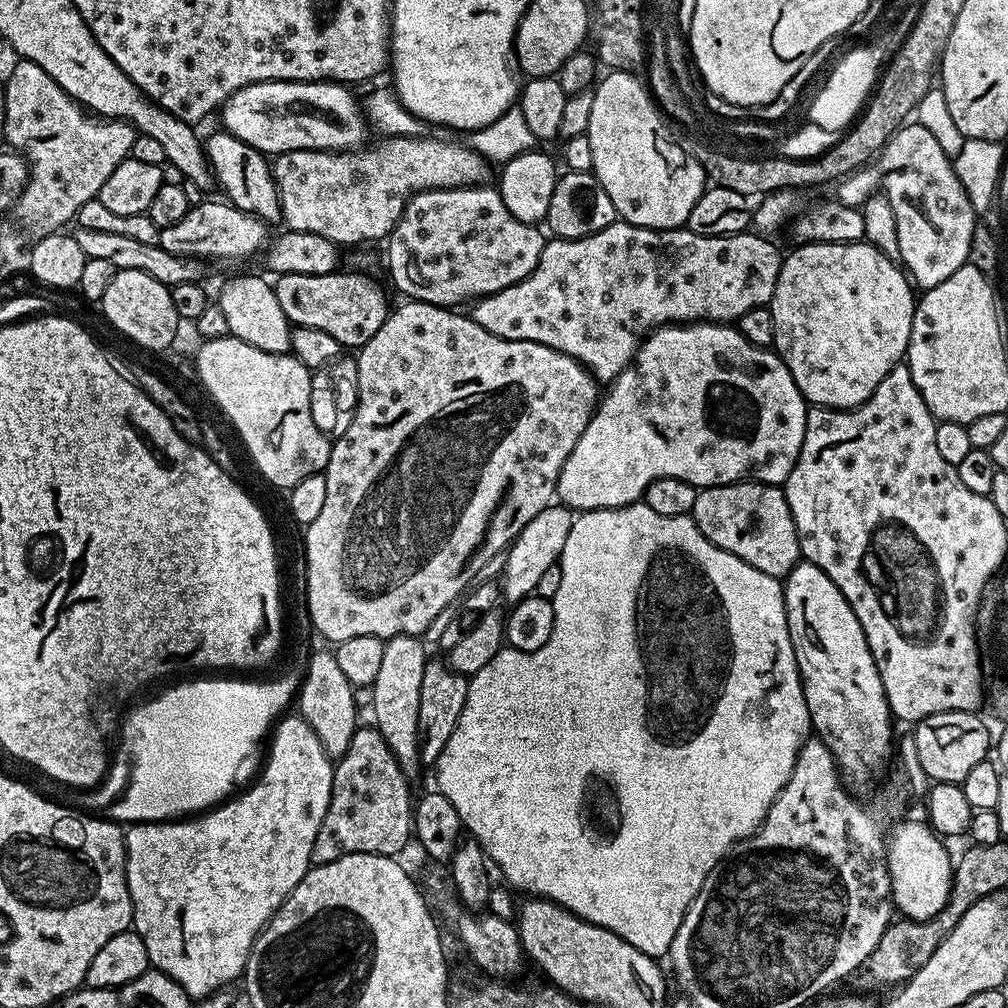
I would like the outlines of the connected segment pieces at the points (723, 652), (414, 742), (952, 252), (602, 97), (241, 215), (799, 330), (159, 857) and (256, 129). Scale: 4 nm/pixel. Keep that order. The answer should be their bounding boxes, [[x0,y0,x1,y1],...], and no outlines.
[[434,502,813,958],[370,636,430,778],[839,122,978,289],[586,71,706,230],[159,199,269,262],[771,242,917,408],[124,716,334,1002],[220,80,367,156]]

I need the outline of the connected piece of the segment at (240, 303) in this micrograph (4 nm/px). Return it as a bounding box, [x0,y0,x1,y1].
[218,276,293,353]

